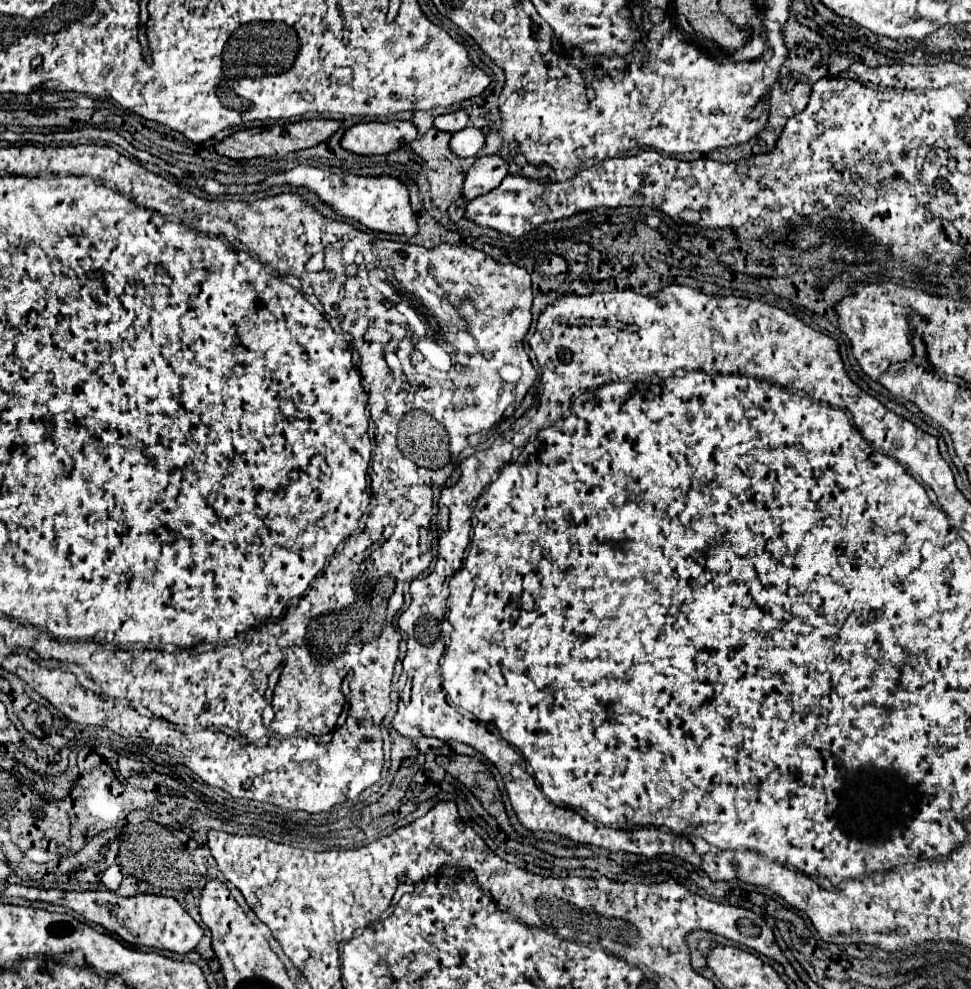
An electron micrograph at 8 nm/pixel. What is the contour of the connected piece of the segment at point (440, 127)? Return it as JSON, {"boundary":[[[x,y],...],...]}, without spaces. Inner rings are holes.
{"boundary":[[[454,111],[442,117],[434,119],[434,129],[436,131],[446,131],[446,133],[458,133],[468,127],[468,115],[466,111]]]}

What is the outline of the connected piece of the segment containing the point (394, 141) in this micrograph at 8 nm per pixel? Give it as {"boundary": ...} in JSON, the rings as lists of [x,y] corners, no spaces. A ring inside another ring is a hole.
{"boundary":[[[408,121],[358,123],[342,137],[342,149],[356,155],[386,155],[410,145],[416,139],[416,127]]]}

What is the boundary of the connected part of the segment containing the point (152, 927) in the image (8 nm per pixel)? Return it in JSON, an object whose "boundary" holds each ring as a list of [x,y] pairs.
{"boundary":[[[7,884],[5,897],[21,897],[30,901],[42,901],[54,905],[68,907],[76,915],[80,915],[84,921],[102,925],[110,933],[118,935],[130,945],[136,947],[150,947],[156,951],[172,951],[178,955],[184,955],[192,951],[198,941],[202,939],[200,925],[180,907],[180,903],[174,897],[162,897],[162,895],[136,895],[136,897],[120,897],[110,891],[61,891],[60,889],[43,890],[20,884]]]}

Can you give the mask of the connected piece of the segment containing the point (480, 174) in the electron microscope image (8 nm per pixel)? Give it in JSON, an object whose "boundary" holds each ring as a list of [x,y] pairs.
{"boundary":[[[480,157],[466,171],[460,195],[466,201],[472,201],[496,189],[506,175],[508,175],[508,163],[502,157]]]}

